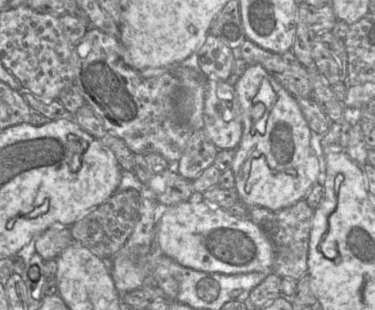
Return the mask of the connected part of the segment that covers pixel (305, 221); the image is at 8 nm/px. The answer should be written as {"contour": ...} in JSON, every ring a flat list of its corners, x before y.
{"contour":[[305,199,281,210,270,210,259,206,247,206,250,219,267,234,274,247,272,273,281,278,292,278,296,281,307,274,309,236,314,209,308,206]]}

